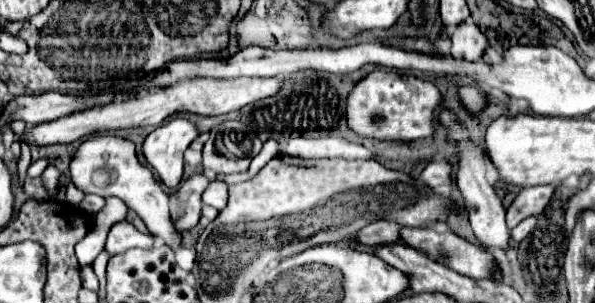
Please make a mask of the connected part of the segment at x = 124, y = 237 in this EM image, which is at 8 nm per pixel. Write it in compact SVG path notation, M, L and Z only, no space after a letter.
M123 220L113 224L105 242L105 252L109 256L117 256L119 252L127 252L129 248L151 248L153 242L153 236L139 232L133 224Z

